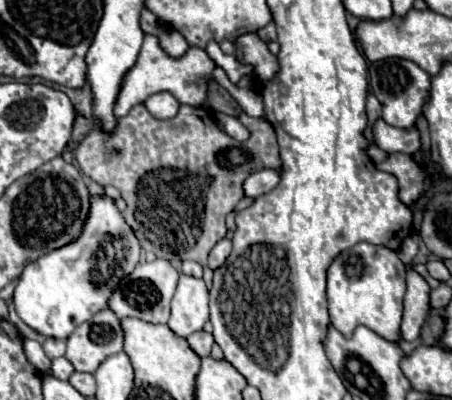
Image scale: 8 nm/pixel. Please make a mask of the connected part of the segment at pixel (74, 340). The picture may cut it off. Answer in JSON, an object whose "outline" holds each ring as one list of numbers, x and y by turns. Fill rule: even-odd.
{"outline":[[102,310,80,324,66,340,66,358,78,372,96,372,112,354,124,348,124,330,112,310]]}

